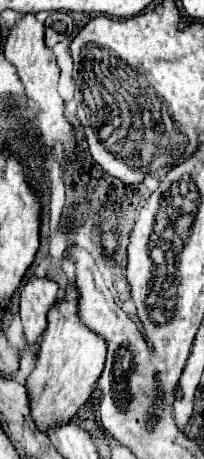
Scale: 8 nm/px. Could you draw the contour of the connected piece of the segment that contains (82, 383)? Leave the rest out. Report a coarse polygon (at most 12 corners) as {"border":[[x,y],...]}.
{"border":[[69,283],[47,313],[25,385],[41,431],[69,421],[107,341],[79,323]]}

